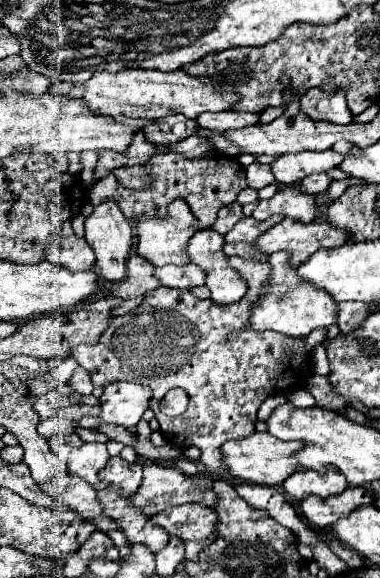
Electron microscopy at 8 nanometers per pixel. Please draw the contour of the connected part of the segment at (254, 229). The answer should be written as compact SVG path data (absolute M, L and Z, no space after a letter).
M273 216L263 222L259 222L255 218L243 218L233 226L233 230L229 230L225 234L225 242L233 242L233 244L235 242L255 242L255 238L259 234L263 234L265 230L269 230L271 226L275 226L281 220L283 220L283 216Z

